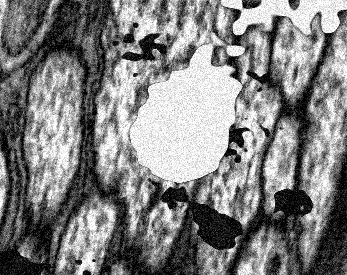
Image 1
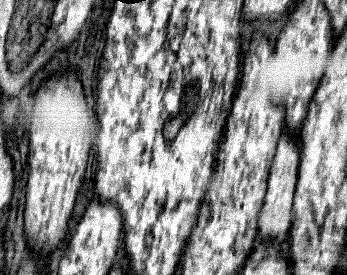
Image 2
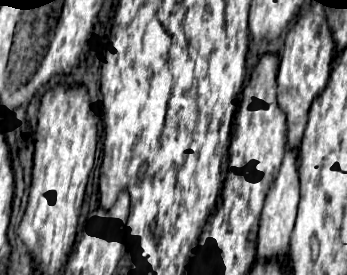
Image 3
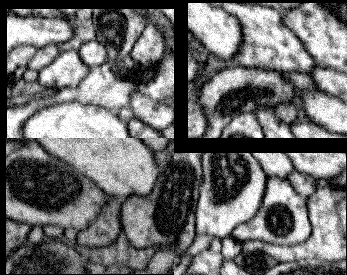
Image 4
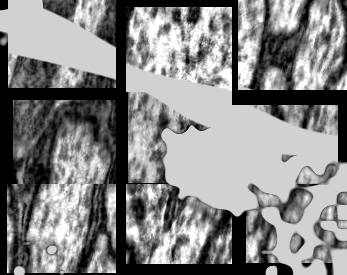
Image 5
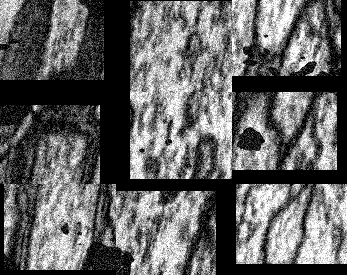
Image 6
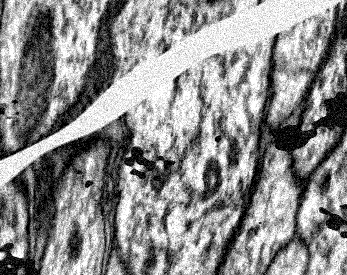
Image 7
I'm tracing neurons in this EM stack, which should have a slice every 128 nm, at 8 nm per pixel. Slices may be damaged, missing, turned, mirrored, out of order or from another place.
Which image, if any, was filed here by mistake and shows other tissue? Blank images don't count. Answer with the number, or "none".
4

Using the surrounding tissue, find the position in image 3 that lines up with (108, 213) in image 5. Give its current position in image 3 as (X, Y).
(106, 201)

